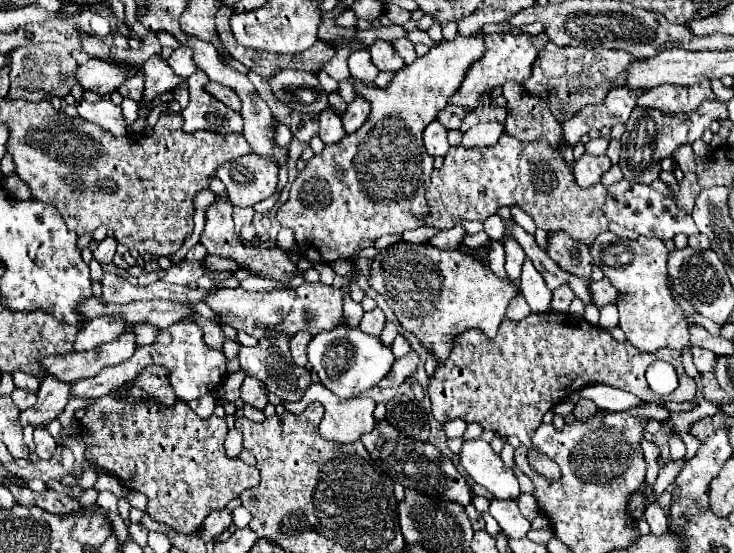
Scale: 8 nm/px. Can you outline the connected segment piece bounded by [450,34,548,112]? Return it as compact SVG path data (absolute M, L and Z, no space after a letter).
M488 34L484 44L486 44L486 54L480 60L476 60L476 64L472 64L472 68L468 68L460 88L454 92L454 96L450 100L450 104L466 108L466 112L474 112L478 108L480 98L484 94L490 94L496 86L504 86L504 82L510 82L510 80L518 82L518 84L528 80L528 76L532 74L532 64L536 60L538 52L548 44L548 36L546 34L538 34L538 36Z

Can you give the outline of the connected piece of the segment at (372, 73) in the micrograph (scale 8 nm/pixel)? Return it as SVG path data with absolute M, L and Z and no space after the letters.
M368 50L352 52L350 58L348 58L348 66L350 66L350 74L358 80L374 82L374 78L378 76L378 68L372 64Z

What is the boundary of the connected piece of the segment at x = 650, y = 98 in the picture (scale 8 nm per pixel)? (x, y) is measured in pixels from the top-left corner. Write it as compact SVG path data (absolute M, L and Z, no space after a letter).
M694 84L694 86L656 86L646 90L638 98L640 108L654 108L666 114L692 112L704 100L714 100L710 84Z

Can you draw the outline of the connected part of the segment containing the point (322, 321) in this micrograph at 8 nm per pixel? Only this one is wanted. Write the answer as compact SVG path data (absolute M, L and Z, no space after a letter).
M312 282L302 284L290 290L272 290L272 292L246 292L242 288L220 288L210 292L204 302L218 314L220 326L232 326L234 330L246 332L254 338L278 336L280 332L294 336L300 330L316 336L322 330L332 330L340 326L342 318L342 298L344 292L340 288Z

